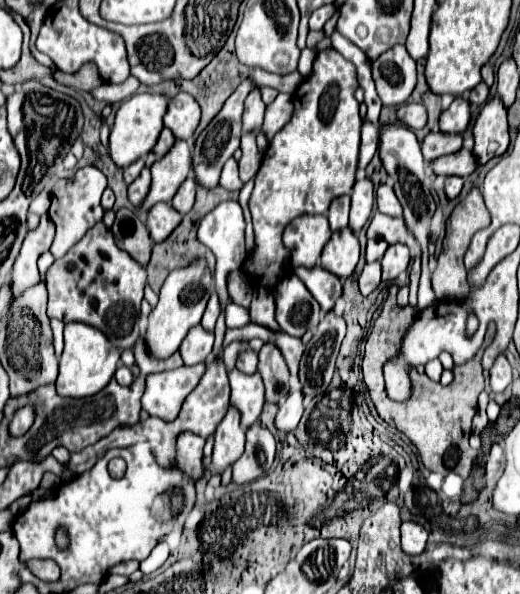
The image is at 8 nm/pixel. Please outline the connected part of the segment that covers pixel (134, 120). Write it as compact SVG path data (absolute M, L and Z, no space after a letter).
M135 94L121 104L109 136L109 158L115 162L117 168L125 168L137 158L143 158L151 152L163 128L163 112L167 112L167 100L169 98L161 94Z

